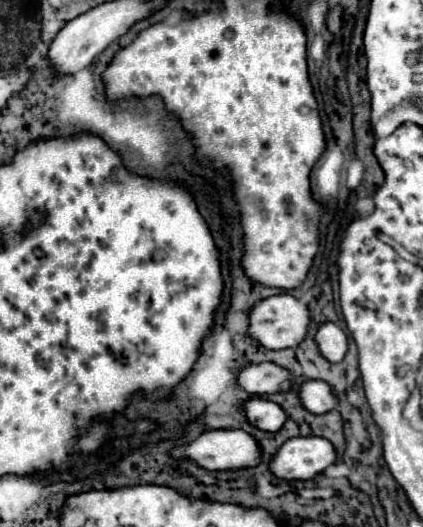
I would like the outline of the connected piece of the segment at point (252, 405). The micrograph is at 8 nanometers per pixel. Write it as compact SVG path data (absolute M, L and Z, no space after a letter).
M248 399L244 403L244 407L246 407L246 413L248 413L248 421L262 431L276 433L288 421L286 411L278 403L272 403L272 401L266 401L266 399Z

